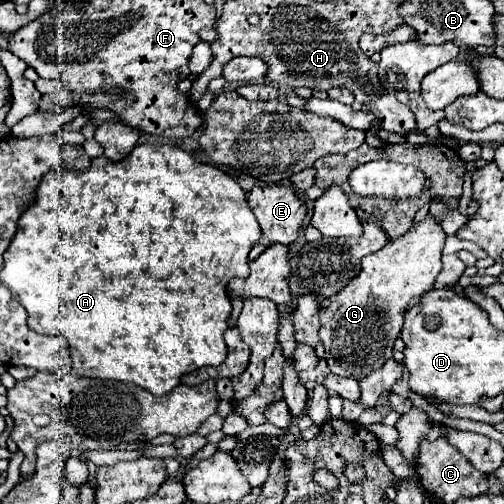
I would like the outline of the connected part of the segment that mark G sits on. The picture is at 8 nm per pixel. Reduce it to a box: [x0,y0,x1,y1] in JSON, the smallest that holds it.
[320,215,446,379]

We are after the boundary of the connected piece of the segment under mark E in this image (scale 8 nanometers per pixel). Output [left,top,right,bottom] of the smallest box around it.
[248,185,306,261]

